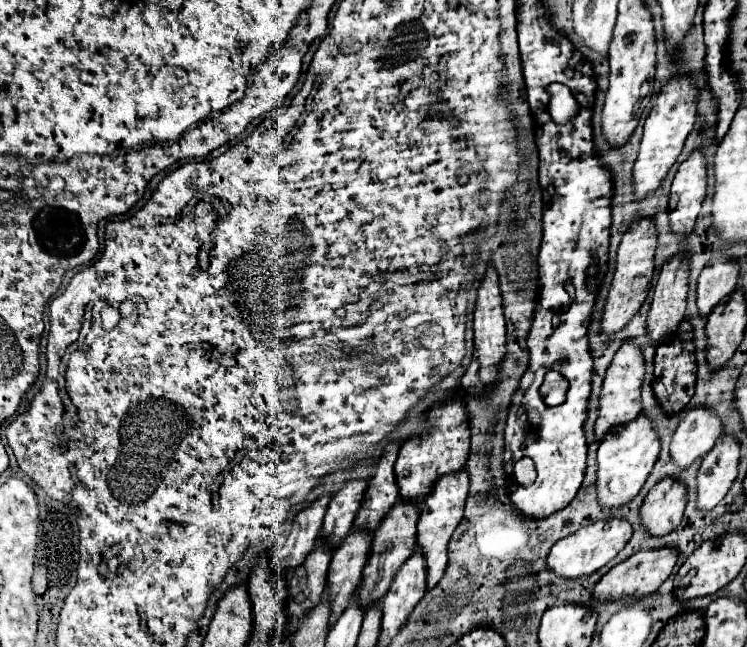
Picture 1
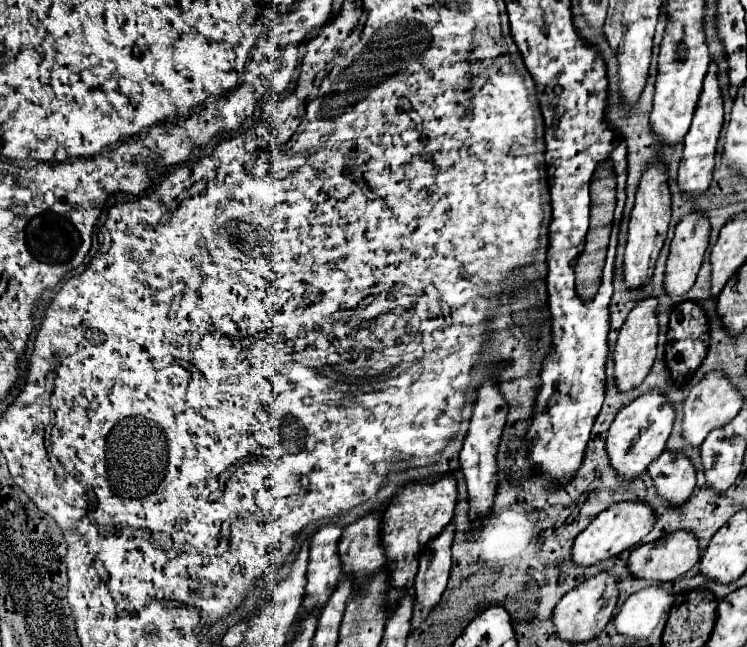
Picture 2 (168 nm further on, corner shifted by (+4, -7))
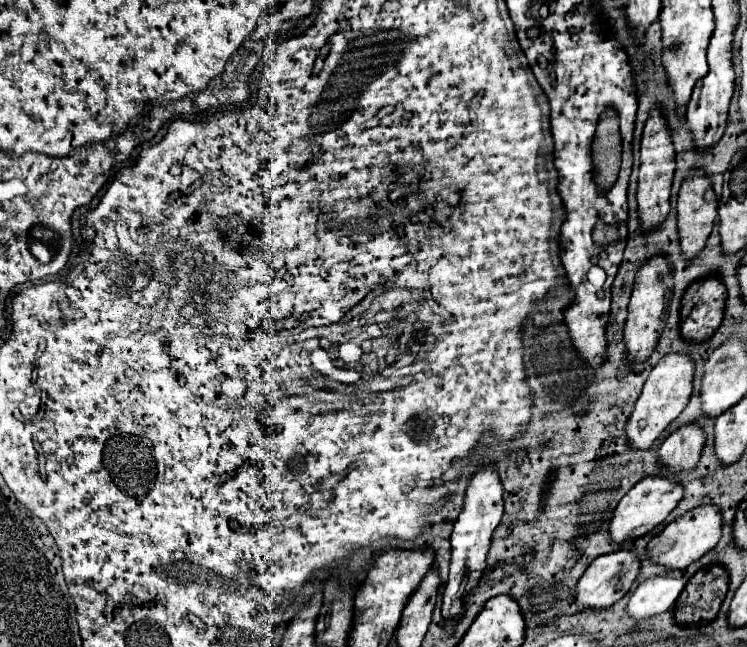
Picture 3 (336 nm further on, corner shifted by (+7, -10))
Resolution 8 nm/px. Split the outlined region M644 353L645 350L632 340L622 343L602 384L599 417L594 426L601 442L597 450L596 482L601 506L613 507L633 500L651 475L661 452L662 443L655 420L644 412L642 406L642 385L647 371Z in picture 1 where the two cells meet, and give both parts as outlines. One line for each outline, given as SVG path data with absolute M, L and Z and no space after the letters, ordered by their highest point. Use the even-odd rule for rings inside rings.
M634 341L622 343L617 353L606 370L600 395L599 417L596 419L594 431L597 437L601 438L606 431L613 430L617 424L629 422L637 418L637 415L644 412L642 406L642 385L647 371L645 366L645 350Z
M642 412L637 418L617 424L613 430L606 431L600 442L597 450L598 503L607 507L626 504L643 488L659 458L662 443L659 432L656 431L655 420L647 412Z

